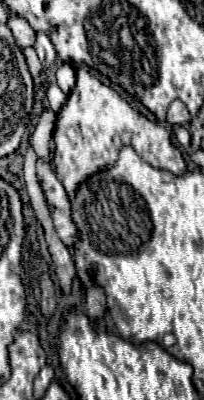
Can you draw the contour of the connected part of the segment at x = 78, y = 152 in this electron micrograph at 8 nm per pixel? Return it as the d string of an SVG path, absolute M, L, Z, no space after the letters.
M78 68L76 86L68 94L62 110L58 112L54 144L56 150L52 164L70 200L74 200L78 186L86 182L86 178L98 174L98 170L110 168L118 160L118 154L124 146L132 146L140 158L144 158L150 166L158 170L168 170L176 176L182 176L186 172L186 160L182 152L172 144L166 126L142 116L124 98L120 98L114 88L102 84L86 68Z

